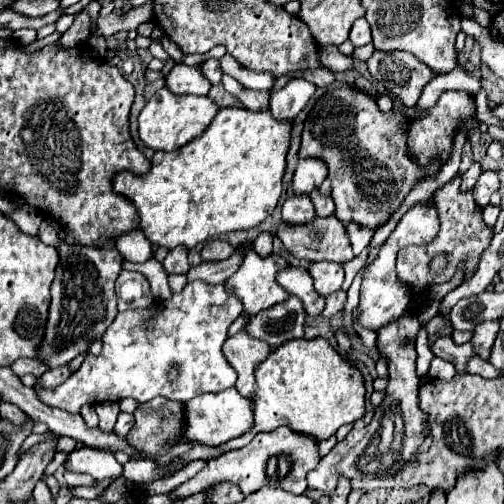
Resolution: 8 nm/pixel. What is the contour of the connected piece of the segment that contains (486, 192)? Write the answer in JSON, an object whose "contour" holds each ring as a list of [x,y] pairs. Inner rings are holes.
{"contour":[[[486,170],[482,172],[482,176],[478,178],[476,186],[474,186],[474,200],[478,206],[486,206],[490,202],[490,196],[492,192],[496,192],[500,186],[500,178],[498,178],[498,172],[494,170]]]}

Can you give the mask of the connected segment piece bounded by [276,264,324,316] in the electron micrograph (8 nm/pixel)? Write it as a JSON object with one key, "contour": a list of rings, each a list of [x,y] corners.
{"contour":[[[288,264],[286,268],[282,268],[278,272],[276,280],[278,280],[278,284],[282,284],[282,288],[286,288],[288,294],[294,294],[302,300],[308,316],[318,316],[322,312],[324,296],[318,296],[318,292],[314,290],[314,284],[312,284],[312,276],[304,268]]]}

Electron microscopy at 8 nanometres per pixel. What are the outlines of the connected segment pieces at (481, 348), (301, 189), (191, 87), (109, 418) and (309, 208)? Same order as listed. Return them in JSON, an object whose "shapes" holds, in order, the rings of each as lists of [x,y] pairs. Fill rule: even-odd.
{"shapes":[[[[498,320],[486,322],[486,324],[478,324],[478,328],[474,328],[474,336],[472,336],[470,344],[474,346],[474,352],[480,358],[488,358],[496,334],[498,334]]],[[[300,160],[294,174],[294,184],[292,184],[294,194],[310,194],[324,182],[326,174],[328,174],[328,168],[320,160]]],[[[202,62],[194,66],[186,64],[176,64],[168,74],[166,74],[166,86],[172,94],[196,94],[196,96],[206,96],[210,90],[210,82],[206,80],[202,72]]],[[[100,402],[100,404],[96,404],[96,412],[98,412],[98,418],[100,418],[98,428],[102,428],[104,432],[112,432],[116,416],[120,412],[118,402]]],[[[292,196],[282,206],[282,220],[292,226],[310,224],[314,216],[316,216],[316,210],[308,196]]]]}

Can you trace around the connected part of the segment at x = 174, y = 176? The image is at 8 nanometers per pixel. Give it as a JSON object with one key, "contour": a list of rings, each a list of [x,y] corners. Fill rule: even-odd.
{"contour":[[[220,108],[202,136],[174,152],[156,152],[152,170],[144,176],[120,172],[114,180],[114,192],[130,198],[140,214],[140,230],[154,246],[194,248],[210,236],[234,230],[254,228],[264,222],[278,204],[282,194],[282,178],[286,172],[286,156],[292,142],[294,120],[276,120],[270,110],[254,112],[248,108]]]}

